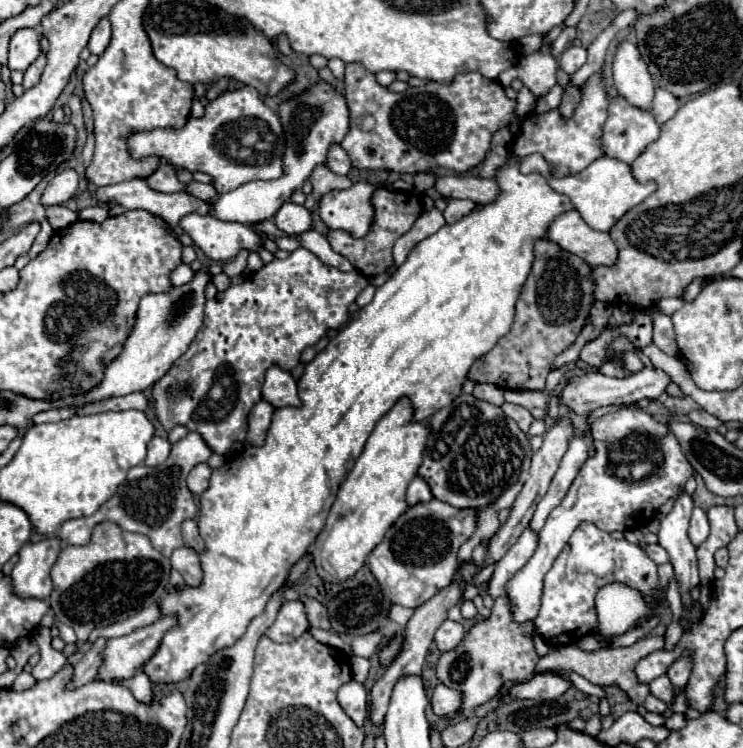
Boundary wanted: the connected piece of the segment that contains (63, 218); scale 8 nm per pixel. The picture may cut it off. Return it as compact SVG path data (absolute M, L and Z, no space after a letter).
M46 207L46 217L48 217L48 221L50 221L50 225L52 225L52 229L64 229L64 227L68 227L70 223L74 223L76 219L78 219L78 213L76 211L72 211L72 209L68 209L68 207Z

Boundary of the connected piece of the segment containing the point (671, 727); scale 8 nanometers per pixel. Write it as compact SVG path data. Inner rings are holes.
M672 713L668 719L666 719L666 725L664 725L668 731L678 731L682 727L686 727L686 715L684 713Z

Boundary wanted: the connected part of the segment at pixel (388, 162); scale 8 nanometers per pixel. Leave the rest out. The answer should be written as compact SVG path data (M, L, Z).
M348 63L344 89L350 107L350 131L346 133L340 147L350 155L352 167L356 169L386 169L406 175L434 169L466 173L484 161L492 135L504 129L510 119L514 119L516 111L516 99L508 99L504 87L498 81L486 79L476 71L460 73L450 83L430 81L424 87L410 87L408 91L392 93L388 87L382 87L376 81L376 75L366 71L362 63Z

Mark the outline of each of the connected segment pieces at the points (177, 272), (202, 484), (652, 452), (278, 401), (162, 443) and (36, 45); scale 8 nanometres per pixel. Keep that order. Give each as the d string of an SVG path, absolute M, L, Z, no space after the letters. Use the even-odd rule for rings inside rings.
M182 263L182 265L178 265L178 267L172 271L172 285L186 285L186 283L190 283L192 275L194 275L192 267L186 265L186 263Z
M200 463L198 467L194 467L188 475L188 489L194 495L200 495L210 483L210 473L212 473L212 469L210 469L208 463Z
M620 409L616 413L600 417L592 423L592 437L596 453L588 457L588 461L580 467L566 497L550 513L546 525L538 533L538 549L534 551L532 559L506 585L506 597L514 605L514 619L520 623L538 615L542 579L580 523L590 521L606 533L640 529L650 523L650 519L670 497L678 495L678 491L694 473L668 425L656 421L642 409ZM642 463L650 463L652 473L640 481L634 481L632 471Z
M272 365L266 371L266 379L262 385L262 397L272 407L286 407L286 405L298 405L298 387L290 371L280 369L278 365Z
M152 437L150 443L148 443L148 455L144 459L144 465L148 467L156 467L160 463L164 463L170 455L170 443L168 439L162 439L162 437Z
M18 29L10 39L8 67L24 71L40 55L40 35L36 29Z

